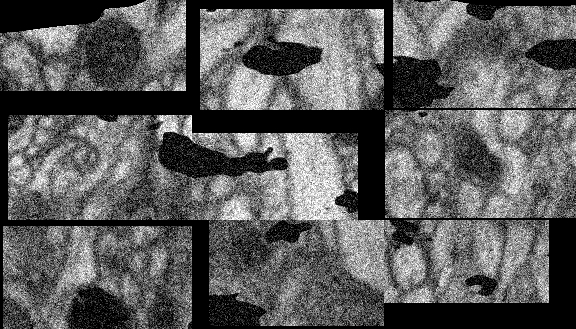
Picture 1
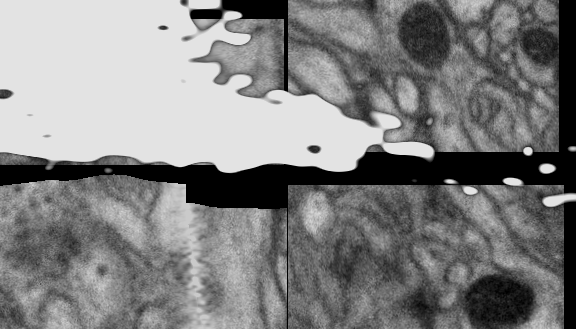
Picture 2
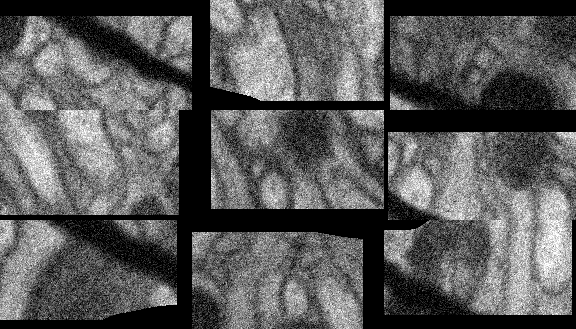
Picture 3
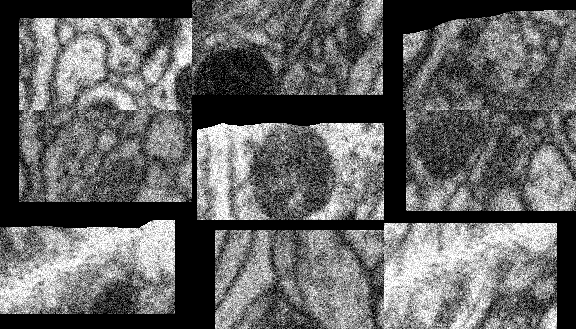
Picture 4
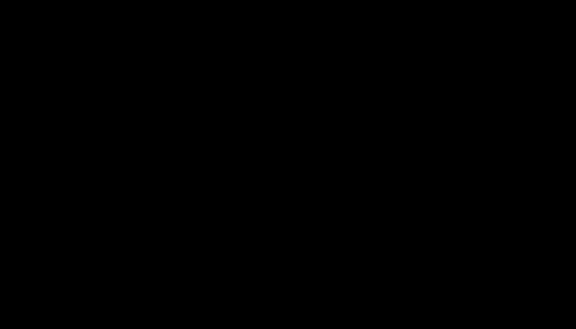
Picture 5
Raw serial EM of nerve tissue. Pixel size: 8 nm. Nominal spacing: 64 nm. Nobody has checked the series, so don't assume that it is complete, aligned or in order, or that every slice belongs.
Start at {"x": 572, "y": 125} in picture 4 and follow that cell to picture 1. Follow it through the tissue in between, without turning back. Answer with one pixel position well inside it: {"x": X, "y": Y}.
{"x": 429, "y": 146}

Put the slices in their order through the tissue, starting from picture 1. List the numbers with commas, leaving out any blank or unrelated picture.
1, 2, 3, 4

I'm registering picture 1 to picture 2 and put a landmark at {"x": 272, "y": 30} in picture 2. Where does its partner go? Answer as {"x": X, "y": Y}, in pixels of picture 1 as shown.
{"x": 292, "y": 187}

